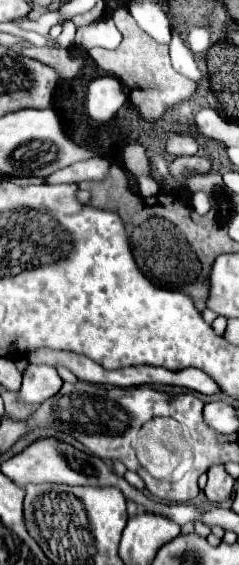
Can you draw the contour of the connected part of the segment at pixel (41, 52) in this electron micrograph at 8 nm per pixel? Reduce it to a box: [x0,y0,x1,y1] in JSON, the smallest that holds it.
[22,48,82,80]

